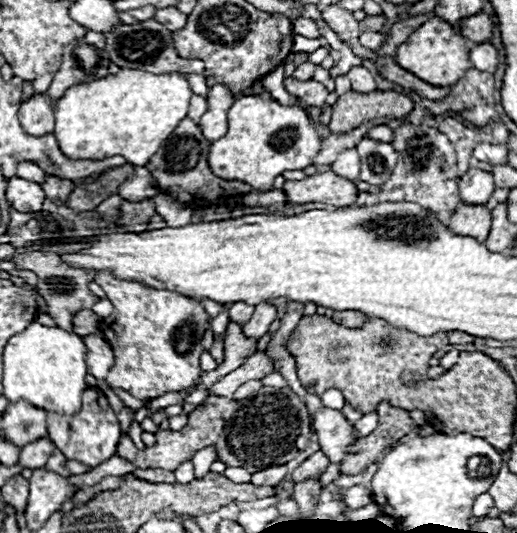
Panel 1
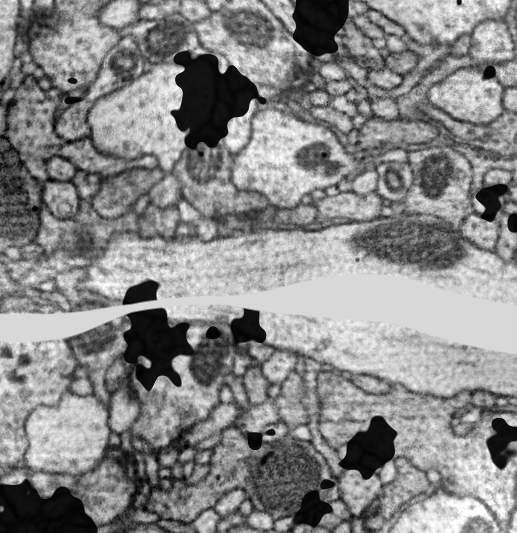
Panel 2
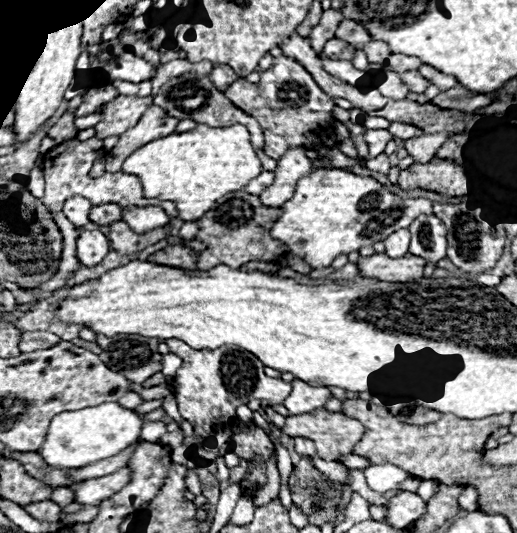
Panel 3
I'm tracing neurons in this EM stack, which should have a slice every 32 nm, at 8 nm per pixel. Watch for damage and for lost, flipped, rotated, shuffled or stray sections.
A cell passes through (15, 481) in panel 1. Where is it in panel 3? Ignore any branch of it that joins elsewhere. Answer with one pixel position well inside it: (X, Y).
(45, 511)

